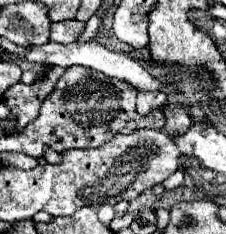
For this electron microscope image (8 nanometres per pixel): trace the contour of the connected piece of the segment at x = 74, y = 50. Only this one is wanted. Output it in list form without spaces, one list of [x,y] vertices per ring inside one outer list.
[[[89,40],[85,44],[57,44],[57,42],[47,42],[43,46],[35,46],[27,56],[25,56],[29,62],[37,62],[37,64],[51,64],[51,66],[73,66],[73,64],[79,64],[79,66],[87,66],[87,68],[93,68],[97,72],[103,72],[105,76],[111,76],[111,78],[123,78],[127,80],[129,84],[137,86],[137,88],[145,88],[145,90],[159,90],[161,82],[155,80],[141,64],[137,64],[131,56],[127,54],[117,54],[117,52],[111,52],[107,48],[103,48],[101,44]]]

